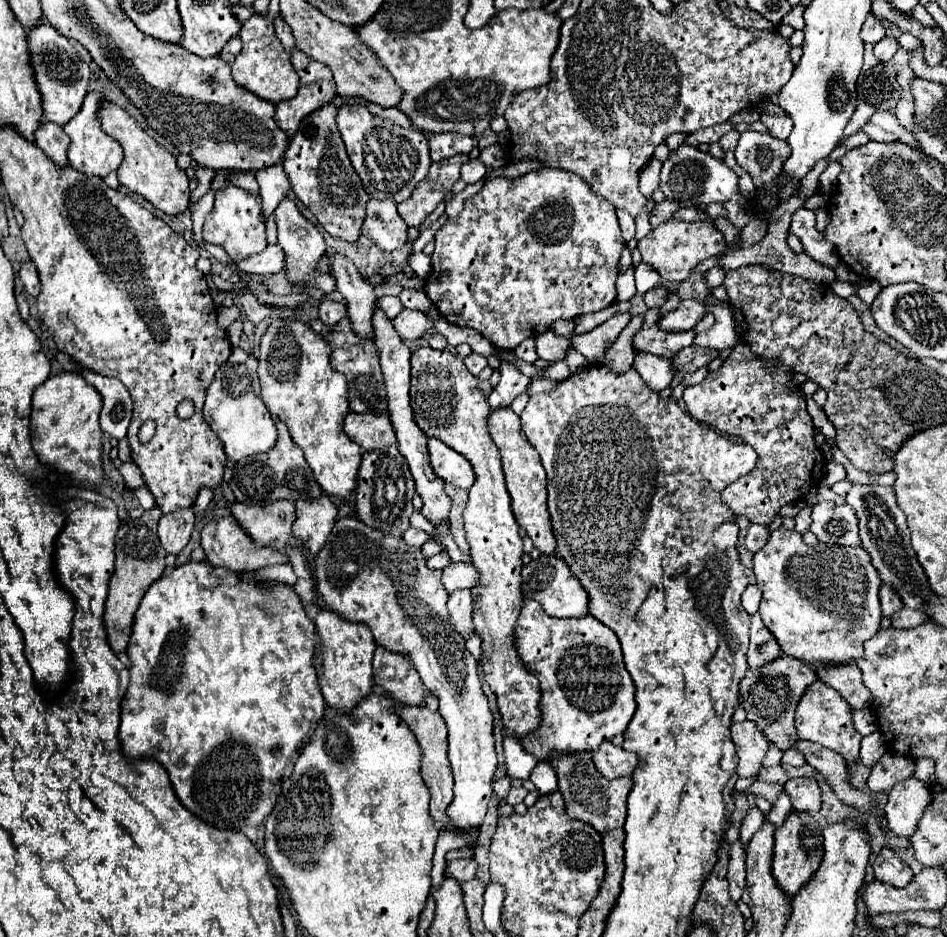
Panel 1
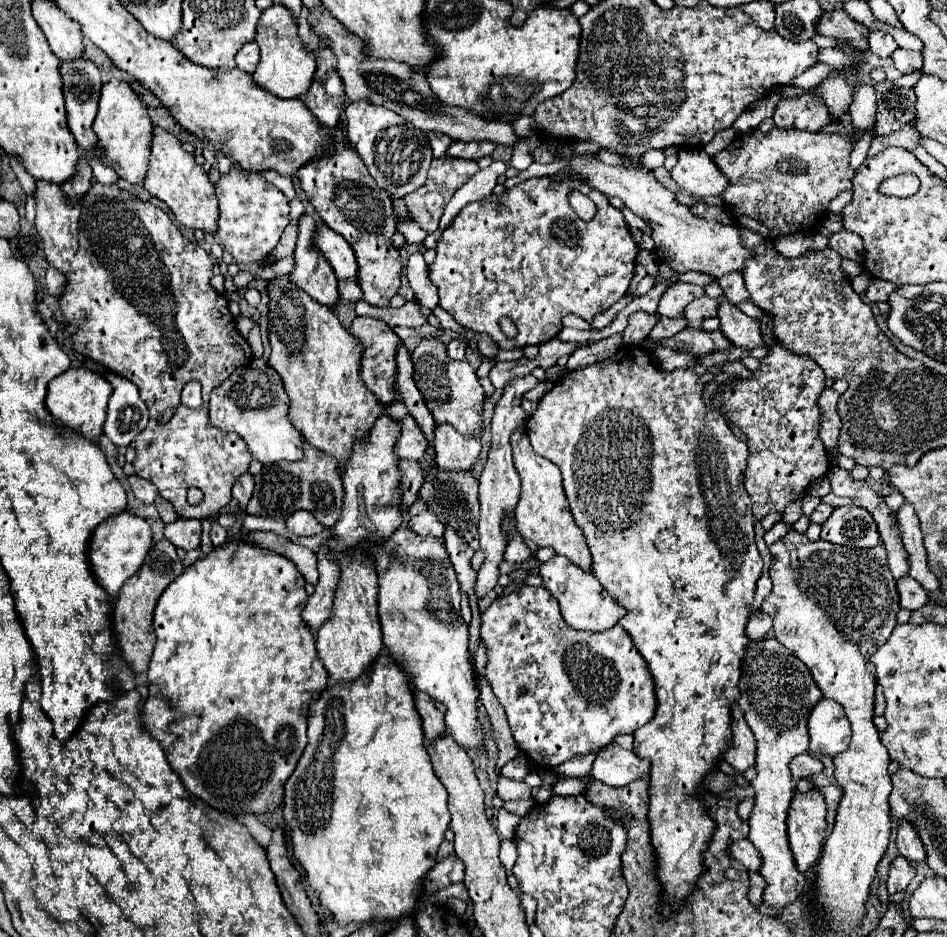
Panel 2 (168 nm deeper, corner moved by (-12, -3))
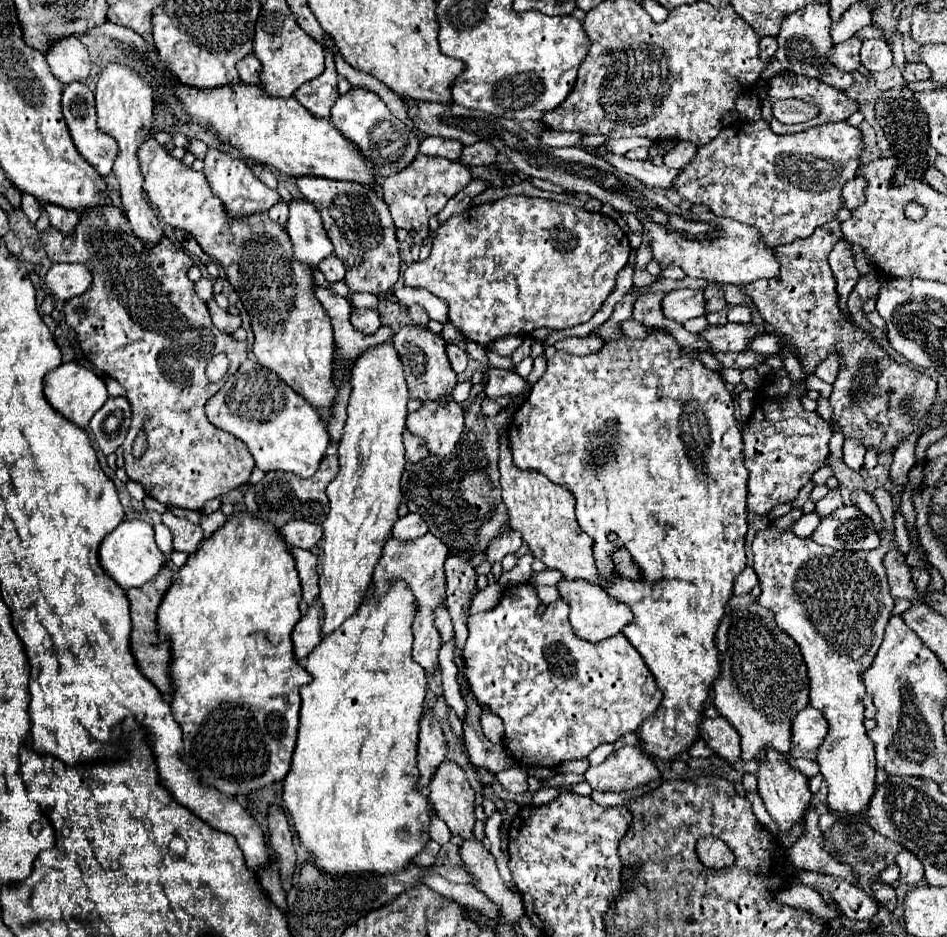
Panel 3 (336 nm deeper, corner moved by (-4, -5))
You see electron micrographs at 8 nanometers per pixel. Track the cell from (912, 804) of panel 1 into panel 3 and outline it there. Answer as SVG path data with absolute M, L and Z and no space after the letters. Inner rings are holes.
M909 850L899 852L895 862L901 868L901 876L899 876L901 882L905 882L905 884L917 884L917 882L923 880L923 864Z

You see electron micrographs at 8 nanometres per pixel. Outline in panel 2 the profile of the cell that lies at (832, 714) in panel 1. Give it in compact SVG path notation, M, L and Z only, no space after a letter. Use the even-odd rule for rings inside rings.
M821 698L809 716L809 736L813 754L837 756L851 742L851 724L843 706L831 698Z

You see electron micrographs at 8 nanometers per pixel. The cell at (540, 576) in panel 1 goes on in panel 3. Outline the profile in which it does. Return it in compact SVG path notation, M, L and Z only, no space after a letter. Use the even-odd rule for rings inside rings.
M561 580L559 582L559 592L561 598L565 602L569 602L571 606L571 614L569 614L569 622L575 630L575 634L587 642L601 642L607 640L615 634L621 634L621 630L633 622L633 612L627 604L619 602L617 598L609 596L607 590L603 590L597 584L589 584L589 582L567 582Z

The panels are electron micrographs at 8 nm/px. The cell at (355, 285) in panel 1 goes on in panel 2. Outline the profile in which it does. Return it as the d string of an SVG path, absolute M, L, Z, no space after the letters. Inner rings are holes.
M319 224L317 228L319 228L319 232L315 236L315 246L319 246L319 250L323 254L327 254L327 260L333 266L335 276L343 278L343 280L359 282L359 278L357 278L359 266L357 266L355 252L353 252L351 244L327 226Z

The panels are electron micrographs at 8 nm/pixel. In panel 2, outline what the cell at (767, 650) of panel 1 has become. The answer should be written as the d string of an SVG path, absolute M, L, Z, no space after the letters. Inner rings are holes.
M757 612L755 616L751 616L749 624L747 624L747 634L753 642L761 642L767 640L767 636L771 634L771 618L765 612Z

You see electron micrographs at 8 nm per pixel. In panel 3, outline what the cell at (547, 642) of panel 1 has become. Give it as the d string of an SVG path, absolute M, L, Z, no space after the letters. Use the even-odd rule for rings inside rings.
M529 582L507 586L493 610L467 618L469 638L463 646L463 662L475 698L503 720L505 746L513 758L519 764L557 768L565 760L585 760L599 744L613 744L623 734L637 730L657 710L661 692L641 654L623 634L599 644L583 642L569 624L565 600L551 602L543 616L537 614L539 606L541 600Z

